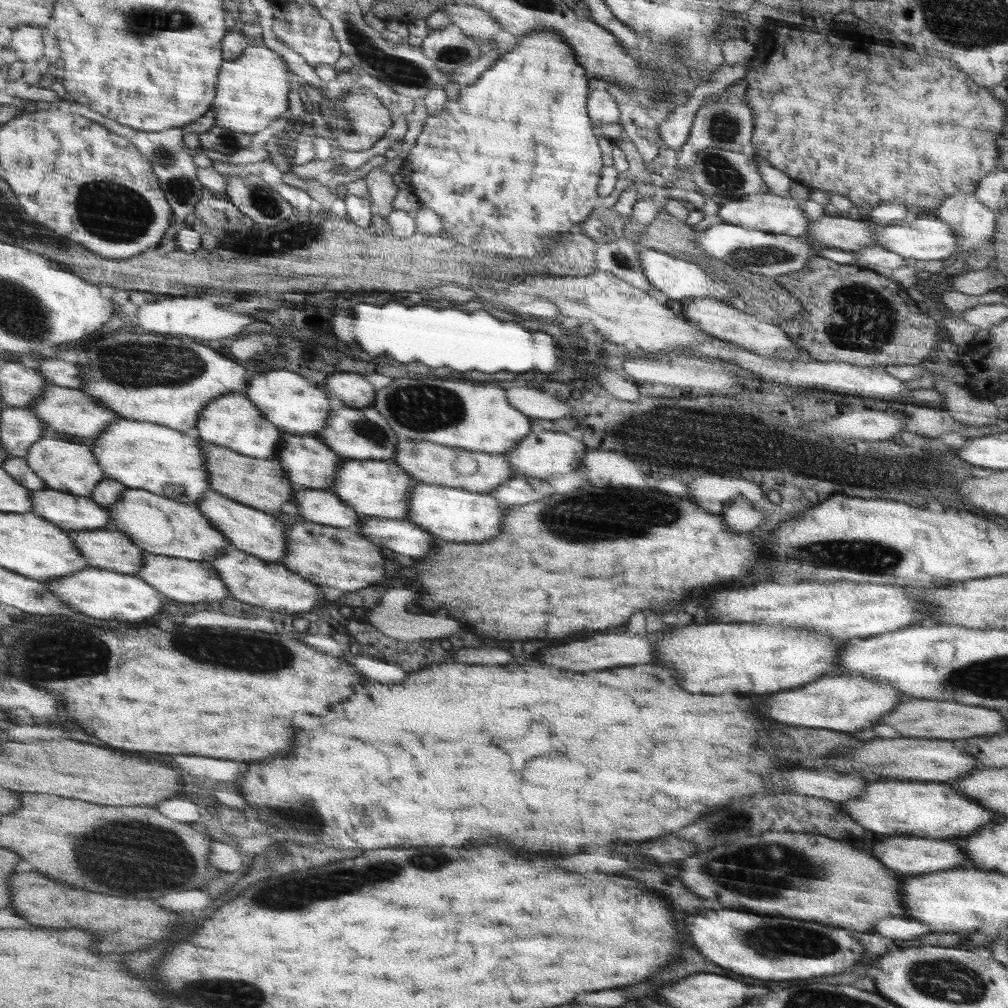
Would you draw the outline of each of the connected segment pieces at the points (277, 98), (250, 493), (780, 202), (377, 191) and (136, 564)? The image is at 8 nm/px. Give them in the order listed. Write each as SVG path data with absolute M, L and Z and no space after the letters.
M256 42L247 48L242 58L227 60L222 67L218 96L213 107L218 118L217 125L246 134L264 131L282 112L288 110L290 90L290 72L284 60L266 45Z
M204 439L202 447L209 456L210 482L213 484L213 491L250 505L252 508L262 509L264 512L280 513L282 504L293 502L292 494L296 489L279 460L254 459L233 448L207 442Z
M758 193L748 195L746 200L734 200L721 204L718 214L724 223L735 224L750 230L787 234L799 237L808 234L808 226L811 220L806 217L804 209L800 207L800 202L790 196L778 196L775 194Z
M372 169L364 180L367 184L367 190L370 194L369 201L374 209L374 213L387 217L394 208L393 201L398 194L398 185L392 182L390 174L380 170Z
M109 528L73 532L73 538L82 555L90 559L90 565L123 573L140 572L146 566L146 554L150 553L131 536Z

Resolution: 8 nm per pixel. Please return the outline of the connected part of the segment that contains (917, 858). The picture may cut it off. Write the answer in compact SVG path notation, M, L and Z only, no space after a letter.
M917 836L888 838L884 842L874 844L869 852L878 854L878 859L886 860L886 864L890 864L890 868L894 868L894 870L898 868L898 872L904 872L904 874L928 874L928 872L952 870L952 868L960 868L968 862L966 853L960 849L960 845L954 839L931 839Z

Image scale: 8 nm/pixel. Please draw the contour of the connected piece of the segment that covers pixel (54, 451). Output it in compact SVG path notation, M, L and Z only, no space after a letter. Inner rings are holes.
M49 434L36 443L26 460L33 471L46 482L50 489L74 495L90 497L106 480L105 468L99 462L92 446L74 442L74 436Z

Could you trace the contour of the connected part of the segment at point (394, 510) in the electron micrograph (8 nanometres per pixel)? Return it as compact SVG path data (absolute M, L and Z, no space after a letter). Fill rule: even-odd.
M346 459L343 466L334 476L334 487L330 489L336 493L346 505L354 507L358 513L370 517L406 519L408 516L408 502L410 493L422 482L408 475L393 460L357 460Z

